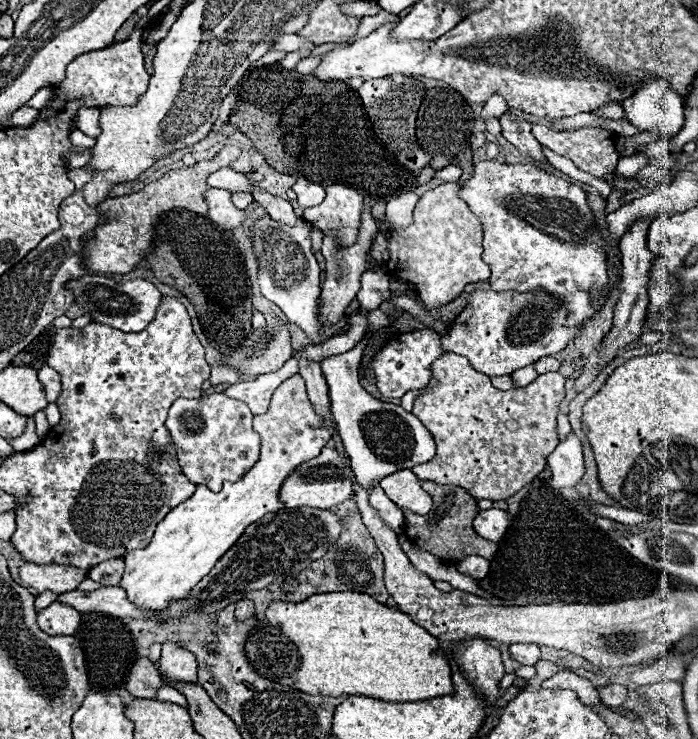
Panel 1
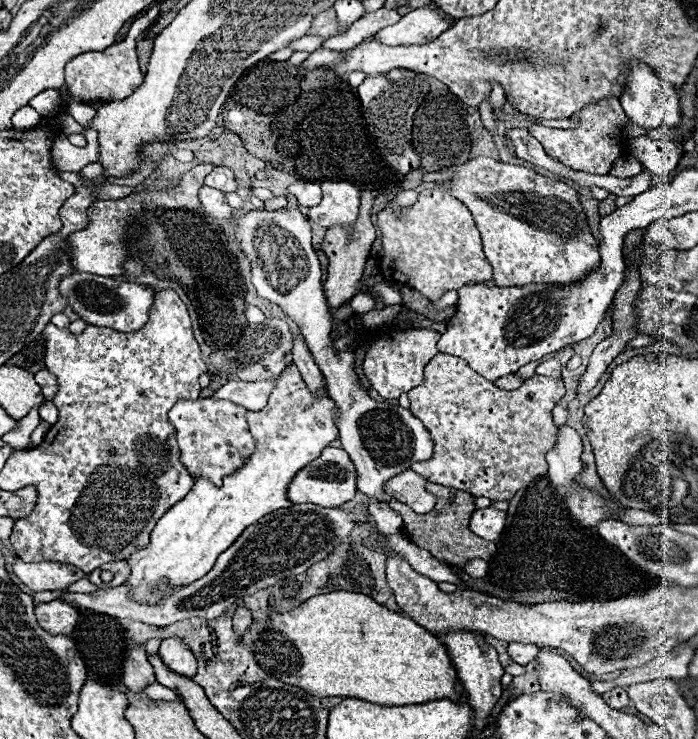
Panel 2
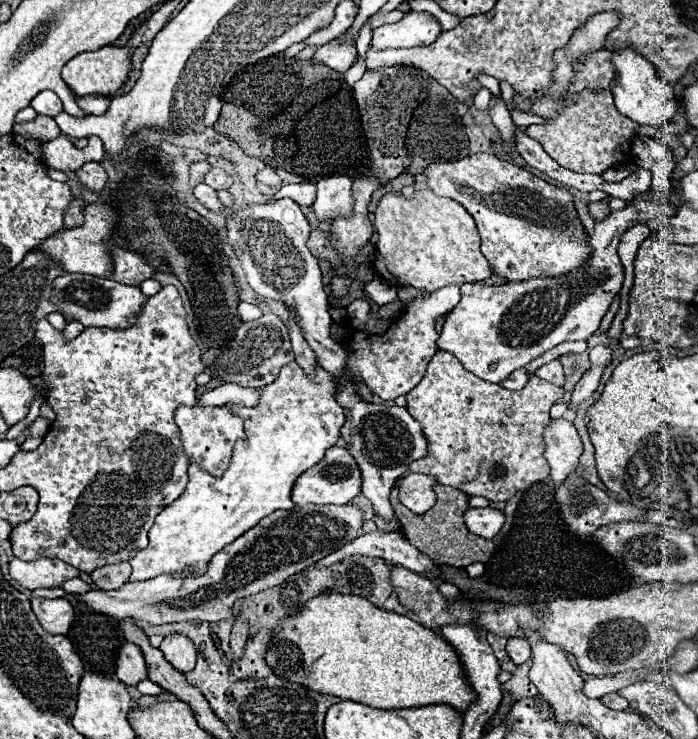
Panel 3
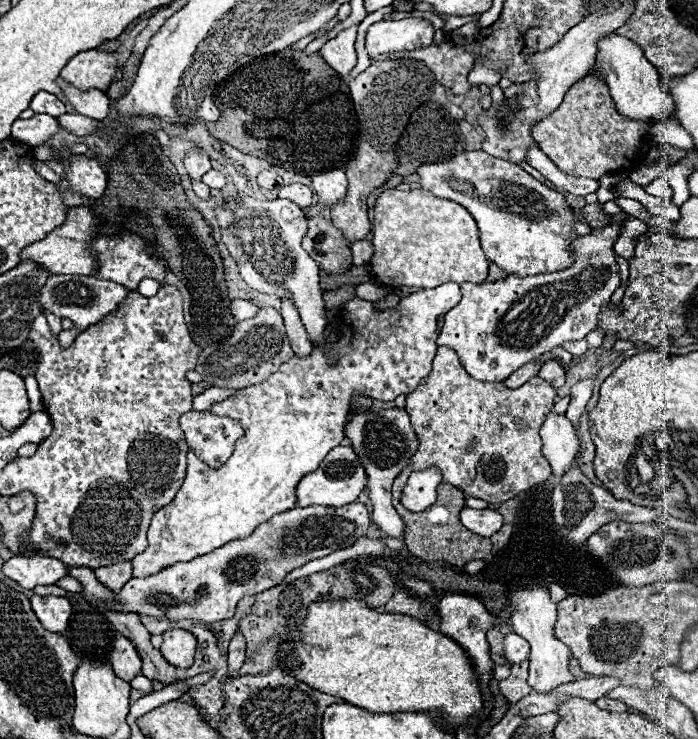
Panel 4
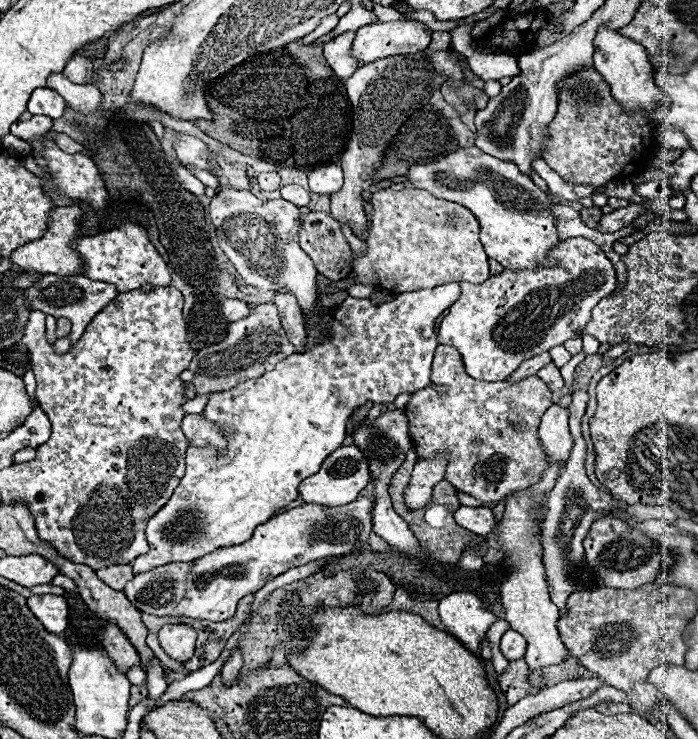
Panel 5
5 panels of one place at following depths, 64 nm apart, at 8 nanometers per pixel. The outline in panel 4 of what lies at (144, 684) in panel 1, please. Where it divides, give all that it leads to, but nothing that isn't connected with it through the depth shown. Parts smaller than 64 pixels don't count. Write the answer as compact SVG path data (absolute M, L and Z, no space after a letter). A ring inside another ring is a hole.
M114 632L110 646L112 646L110 648L110 664L116 672L116 676L130 682L136 674L140 674L140 668L142 668L142 660L140 660L136 648L130 644L128 638L124 638L118 632Z

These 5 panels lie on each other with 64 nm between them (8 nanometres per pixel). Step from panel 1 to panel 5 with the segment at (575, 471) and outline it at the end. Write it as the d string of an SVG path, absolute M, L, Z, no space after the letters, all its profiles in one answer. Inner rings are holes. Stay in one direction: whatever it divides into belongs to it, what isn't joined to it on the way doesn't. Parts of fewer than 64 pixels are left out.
M552 404L544 416L542 416L542 424L538 430L538 436L542 440L544 452L564 464L568 460L568 452L572 448L572 436L568 430L568 408L560 408L558 404Z

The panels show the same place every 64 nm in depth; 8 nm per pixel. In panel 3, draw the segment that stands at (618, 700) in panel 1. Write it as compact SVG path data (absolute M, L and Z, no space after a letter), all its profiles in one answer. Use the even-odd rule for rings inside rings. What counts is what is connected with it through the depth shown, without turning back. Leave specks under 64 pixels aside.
M616 692L604 696L602 702L604 702L604 706L608 706L608 708L612 708L612 710L626 710L626 708L628 708L628 702L626 702L622 696L616 696Z

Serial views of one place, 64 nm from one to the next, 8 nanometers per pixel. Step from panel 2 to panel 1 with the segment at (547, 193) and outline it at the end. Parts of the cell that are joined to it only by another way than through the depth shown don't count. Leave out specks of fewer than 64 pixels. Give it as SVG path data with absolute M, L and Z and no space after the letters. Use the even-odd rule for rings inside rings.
M482 160L474 164L472 176L460 186L458 196L470 206L470 210L482 222L484 234L484 262L490 266L492 274L488 278L492 290L546 290L560 296L572 316L568 316L568 326L580 324L594 310L590 306L590 288L604 288L608 284L606 274L606 240L598 232L594 216L586 202L586 192L558 176L552 176L532 164L500 164L494 160Z

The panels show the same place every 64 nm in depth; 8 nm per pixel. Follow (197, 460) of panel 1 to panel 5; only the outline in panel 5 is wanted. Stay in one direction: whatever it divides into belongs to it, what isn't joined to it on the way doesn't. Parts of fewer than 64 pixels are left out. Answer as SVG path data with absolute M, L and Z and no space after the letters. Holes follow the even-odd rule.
M186 414L182 420L182 432L188 438L190 446L206 446L212 444L216 448L224 448L226 440L220 428L208 420L204 420L202 414Z

